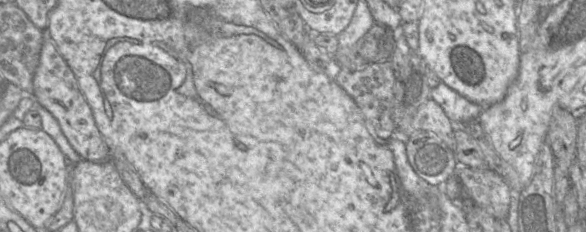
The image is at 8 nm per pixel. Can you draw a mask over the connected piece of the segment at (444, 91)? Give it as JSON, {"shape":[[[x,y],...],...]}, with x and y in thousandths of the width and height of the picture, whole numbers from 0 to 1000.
{"shape":[[[758,353],[735,388],[735,427],[754,461],[763,504],[776,539],[816,517],[824,474],[821,453],[799,431]]]}

